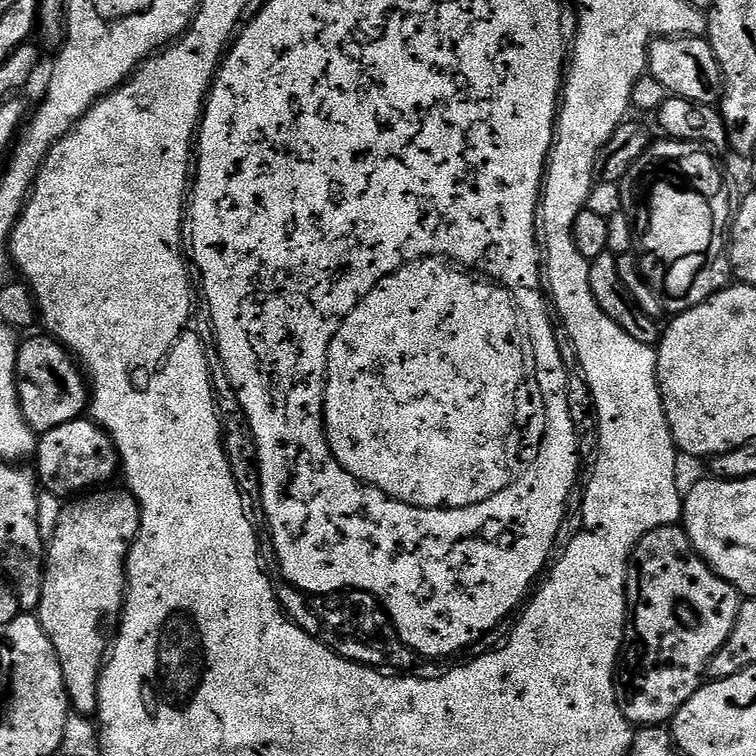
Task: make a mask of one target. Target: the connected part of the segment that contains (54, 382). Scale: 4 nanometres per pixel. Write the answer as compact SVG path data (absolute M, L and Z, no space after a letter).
M39 334L33 340L19 345L16 354L16 393L20 398L20 409L33 432L43 434L71 420L79 420L90 408L90 384L71 352L47 334Z

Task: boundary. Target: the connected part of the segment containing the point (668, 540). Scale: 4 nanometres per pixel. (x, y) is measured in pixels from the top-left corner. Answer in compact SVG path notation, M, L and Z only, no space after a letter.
M671 524L650 530L636 543L628 566L628 619L625 645L618 661L616 701L633 726L664 726L678 714L685 702L699 690L708 663L722 650L734 630L742 597L736 587L712 571L696 553L683 527Z

